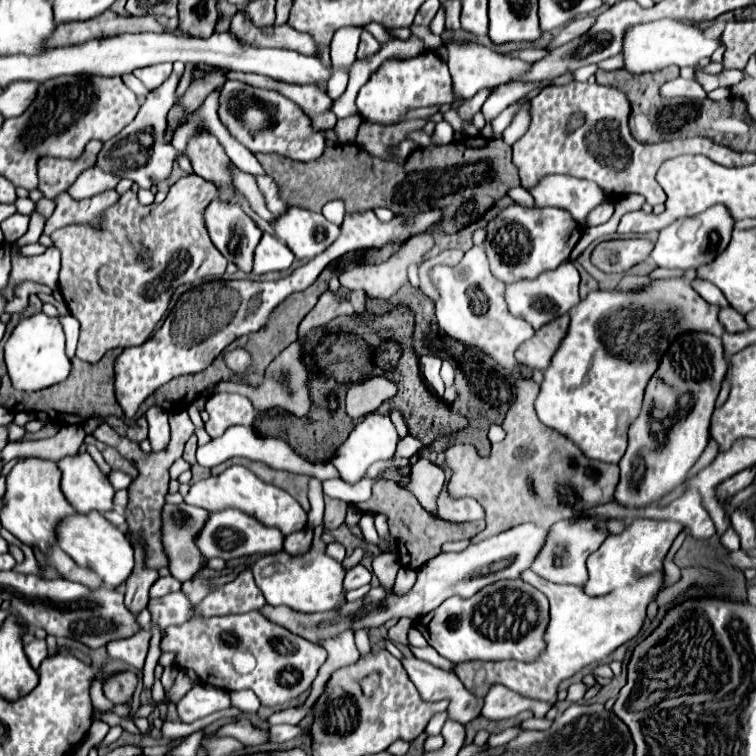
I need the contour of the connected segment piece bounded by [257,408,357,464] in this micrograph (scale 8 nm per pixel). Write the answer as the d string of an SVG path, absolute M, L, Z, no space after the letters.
M319 408L309 414L309 418L293 418L289 422L281 422L281 420L267 420L267 422L259 422L257 424L257 432L263 434L263 436L271 436L271 430L277 432L281 430L281 426L287 430L287 436L285 440L289 442L289 446L303 458L307 458L309 462L329 462L335 454L335 450L345 442L345 436L351 428L355 428L357 420L349 418L345 414L345 410L337 410L337 412L327 412L327 408Z

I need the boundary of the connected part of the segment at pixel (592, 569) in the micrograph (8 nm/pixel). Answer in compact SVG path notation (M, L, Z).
M639 518L633 520L631 526L627 526L621 536L607 536L605 542L587 558L587 570L589 570L589 580L583 586L587 596L603 596L607 592L613 592L615 588L629 586L637 582L643 576L649 576L653 572L663 570L665 556L681 532L679 522L667 522L667 520L647 520Z

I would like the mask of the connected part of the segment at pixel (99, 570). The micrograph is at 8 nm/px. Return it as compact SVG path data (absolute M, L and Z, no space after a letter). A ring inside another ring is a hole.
M99 512L75 514L69 520L63 520L63 524L59 524L57 528L57 544L65 554L69 554L75 560L75 564L93 570L107 588L123 586L135 568L131 542L119 528L109 524Z

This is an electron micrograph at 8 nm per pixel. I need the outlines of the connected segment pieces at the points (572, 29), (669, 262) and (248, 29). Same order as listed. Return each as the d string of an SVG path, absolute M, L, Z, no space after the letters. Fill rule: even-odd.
M597 16L572 20L567 26L565 26L565 28L563 28L563 30L561 30L561 34L549 44L549 48L553 48L553 46L557 48L557 46L563 46L563 44L567 44L567 42L579 38L585 30L591 28L591 24L595 24L595 20L597 20Z
M721 204L711 206L709 210L705 210L697 216L681 218L677 222L673 222L671 226L663 228L659 232L659 238L655 240L655 246L649 254L649 258L659 268L671 268L671 270L683 270L683 272L687 272L689 268L697 270L699 266L715 260L715 256L727 248L727 244L731 240L731 230L733 230L733 218L727 212L727 208ZM711 242L713 242L713 248L711 248Z
M241 14L233 16L231 34L247 40L257 48L285 48L285 50L295 50L299 54L307 54L307 56L319 52L319 46L315 46L313 36L305 36L305 32L295 32L295 28L291 28L289 24L267 26L259 30L251 26Z

